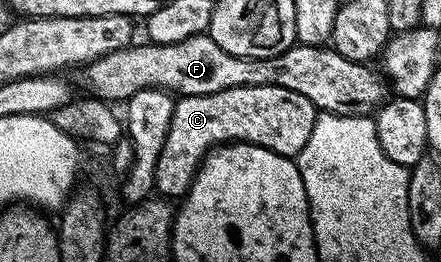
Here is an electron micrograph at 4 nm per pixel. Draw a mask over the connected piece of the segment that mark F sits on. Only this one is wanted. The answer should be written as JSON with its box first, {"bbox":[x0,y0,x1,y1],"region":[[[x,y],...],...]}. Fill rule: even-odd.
{"bbox":[79,33,390,116],"region":[[[205,33],[186,37],[174,45],[141,42],[141,47],[129,45],[93,63],[79,68],[80,83],[89,96],[100,101],[127,101],[142,89],[158,85],[161,91],[182,95],[222,93],[222,89],[246,85],[278,85],[291,89],[310,100],[317,110],[338,116],[373,114],[387,100],[390,87],[385,76],[372,71],[367,64],[350,61],[331,47],[293,44],[290,50],[272,58],[248,59],[226,53],[218,41]]]}

